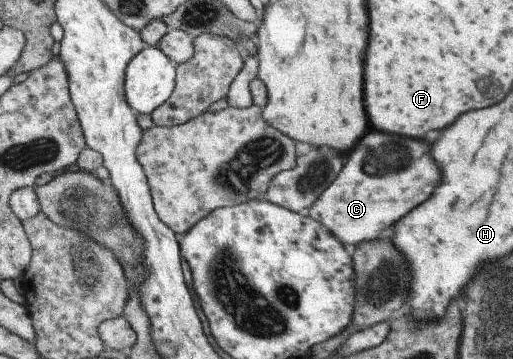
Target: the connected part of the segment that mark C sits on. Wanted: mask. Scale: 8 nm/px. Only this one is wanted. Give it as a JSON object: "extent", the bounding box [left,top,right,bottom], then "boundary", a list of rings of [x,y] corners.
{"extent":[308,130,441,249],"boundary":[[[371,130],[347,156],[337,180],[308,212],[314,219],[319,218],[319,222],[327,222],[332,233],[351,249],[351,244],[379,238],[383,230],[391,228],[415,206],[429,200],[441,184],[441,172],[439,162],[431,156],[431,148],[425,142]]]}

